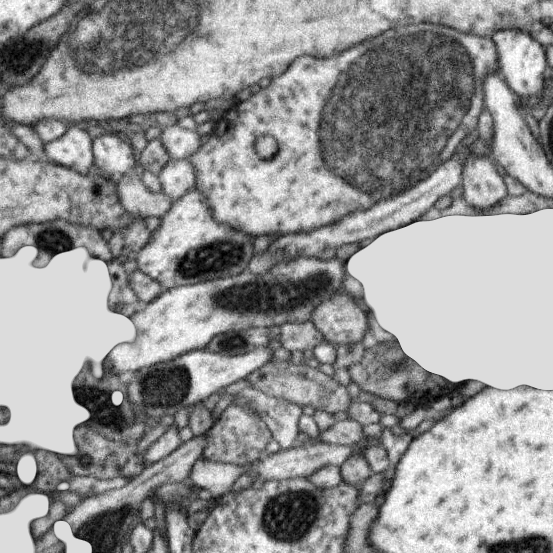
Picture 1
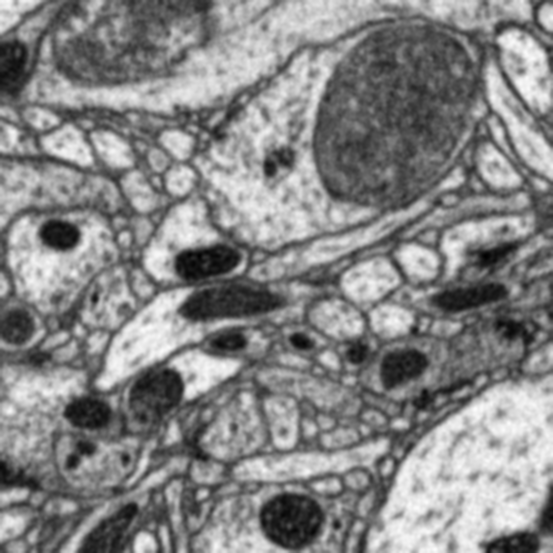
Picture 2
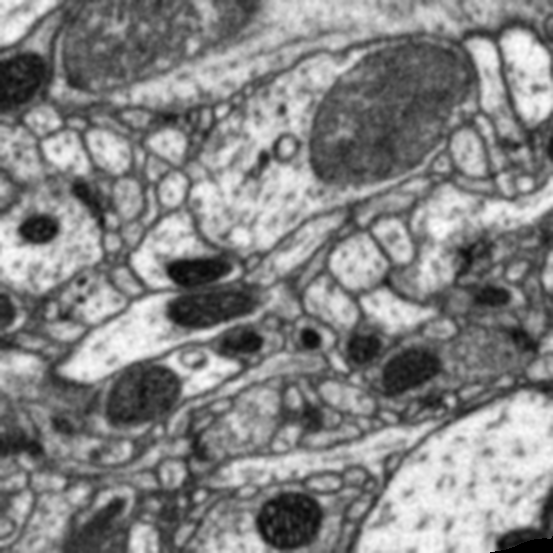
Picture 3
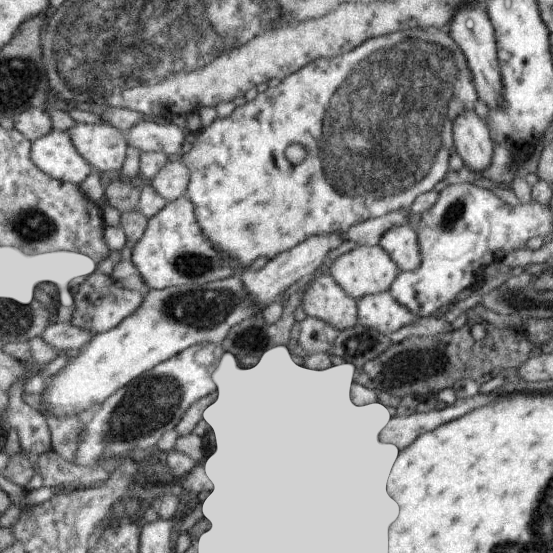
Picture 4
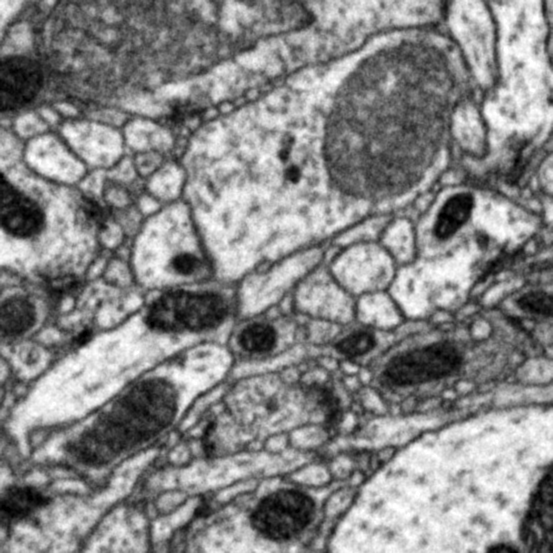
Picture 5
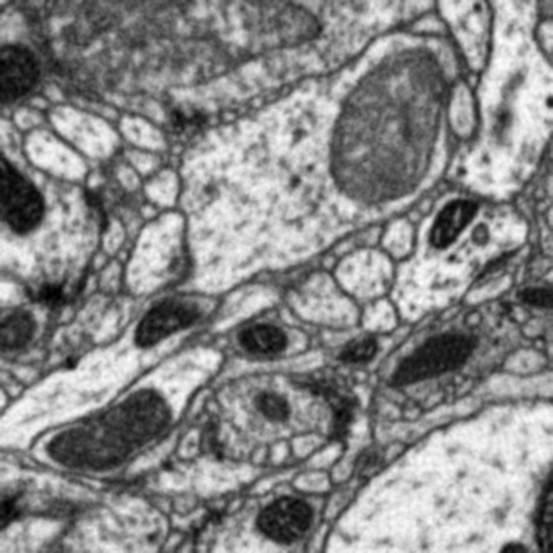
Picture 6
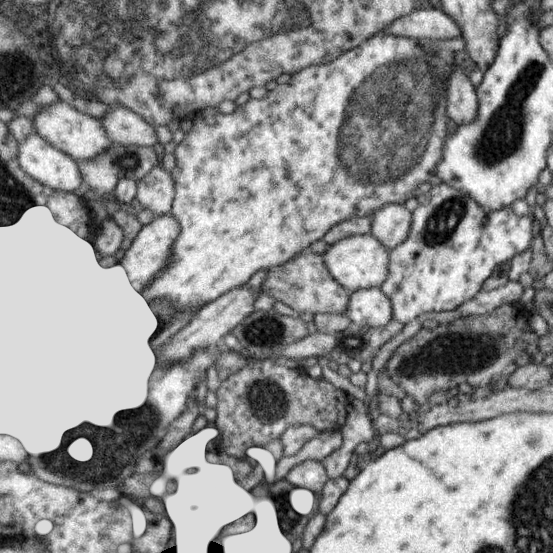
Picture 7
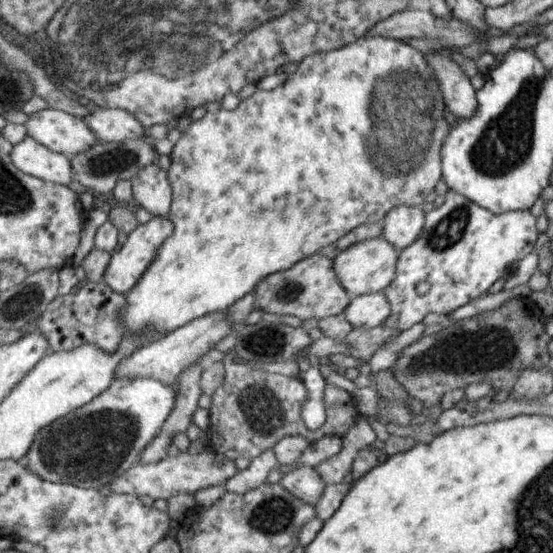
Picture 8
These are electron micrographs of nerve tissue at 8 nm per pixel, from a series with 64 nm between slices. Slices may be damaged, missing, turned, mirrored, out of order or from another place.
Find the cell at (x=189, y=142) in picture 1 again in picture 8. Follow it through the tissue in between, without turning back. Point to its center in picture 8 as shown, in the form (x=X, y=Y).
(x=116, y=125)

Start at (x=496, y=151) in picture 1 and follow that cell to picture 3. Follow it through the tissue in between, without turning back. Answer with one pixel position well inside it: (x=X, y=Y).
(x=494, y=104)

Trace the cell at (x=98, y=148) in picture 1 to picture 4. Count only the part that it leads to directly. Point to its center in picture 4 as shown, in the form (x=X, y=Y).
(x=103, y=146)

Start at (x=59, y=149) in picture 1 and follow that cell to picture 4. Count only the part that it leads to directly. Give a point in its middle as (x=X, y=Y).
(x=55, y=153)

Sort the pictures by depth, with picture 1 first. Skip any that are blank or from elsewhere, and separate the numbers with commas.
1, 2, 3, 4, 5, 6, 7, 8

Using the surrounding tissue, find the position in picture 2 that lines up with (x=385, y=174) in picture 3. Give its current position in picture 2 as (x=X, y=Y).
(x=402, y=193)

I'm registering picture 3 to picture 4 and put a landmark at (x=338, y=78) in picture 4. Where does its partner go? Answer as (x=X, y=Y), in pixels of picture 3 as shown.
(x=341, y=74)

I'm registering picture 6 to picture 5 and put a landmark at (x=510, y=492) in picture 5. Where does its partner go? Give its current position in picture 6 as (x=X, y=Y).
(x=525, y=489)

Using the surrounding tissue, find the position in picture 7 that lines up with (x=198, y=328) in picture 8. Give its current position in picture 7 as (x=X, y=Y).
(x=202, y=320)

